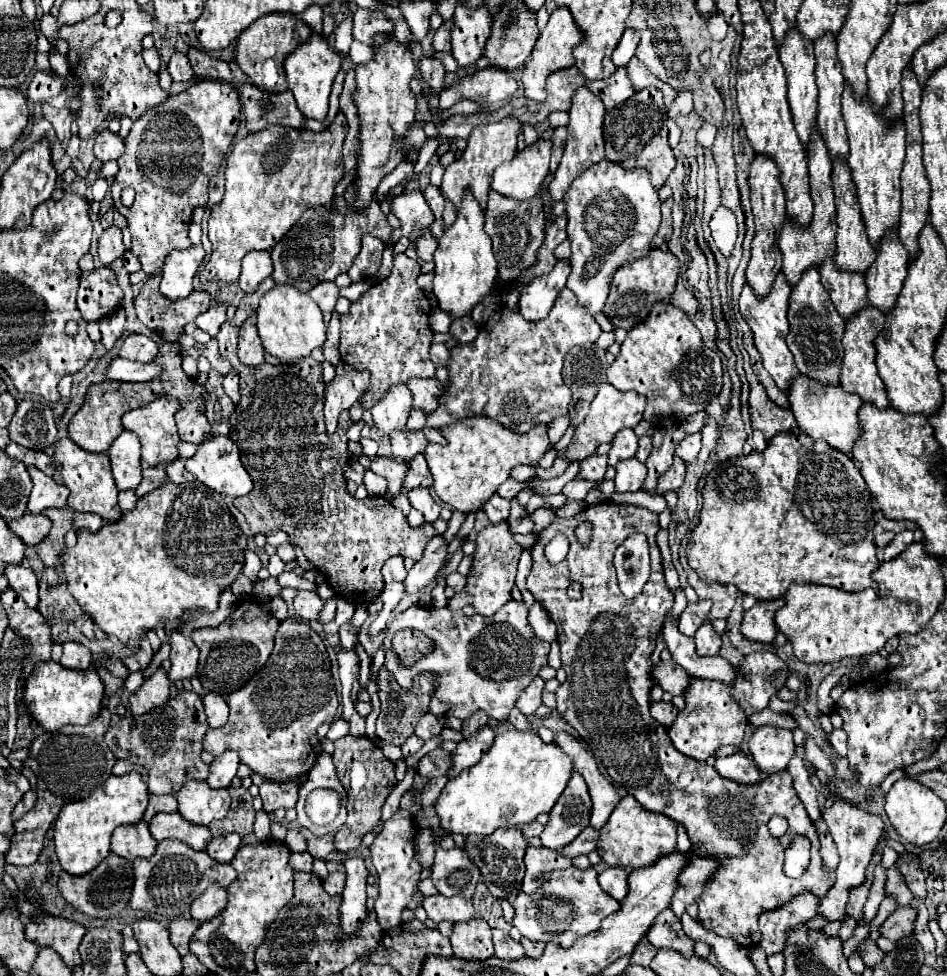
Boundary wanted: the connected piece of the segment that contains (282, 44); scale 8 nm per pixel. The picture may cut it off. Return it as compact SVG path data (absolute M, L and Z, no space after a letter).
M273 13L263 19L257 19L243 35L239 35L237 47L235 47L235 63L241 67L241 71L249 77L249 81L259 89L271 93L287 91L285 73L283 73L283 61L285 57L295 51L299 45L303 45L311 35L311 29L301 21L301 17L295 15L281 15Z

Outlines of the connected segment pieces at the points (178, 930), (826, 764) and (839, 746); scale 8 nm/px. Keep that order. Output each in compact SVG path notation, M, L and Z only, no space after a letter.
M177 917L173 921L169 921L169 933L171 933L171 943L175 945L175 949L179 951L181 957L185 957L191 949L189 949L189 941L195 935L199 923L193 923L193 919L183 919Z
M811 737L805 739L805 751L807 751L807 761L811 761L813 767L817 767L819 771L831 775L831 761L829 761L827 755L815 745L815 741L811 741Z
M833 729L833 733L829 735L829 743L833 745L833 749L839 753L839 755L847 755L847 735L843 729Z

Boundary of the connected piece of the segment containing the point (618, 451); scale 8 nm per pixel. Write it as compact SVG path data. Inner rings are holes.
M619 431L609 451L609 465L617 465L623 459L631 459L637 453L637 435L633 431Z

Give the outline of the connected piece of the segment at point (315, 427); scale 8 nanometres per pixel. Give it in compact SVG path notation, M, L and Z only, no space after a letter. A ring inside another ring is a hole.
M267 277L255 293L245 295L237 307L235 321L225 321L217 335L221 355L231 361L241 375L241 401L229 419L229 437L239 447L241 461L255 483L247 501L239 497L233 503L245 515L253 533L267 533L271 529L285 531L289 541L303 551L311 565L325 573L337 597L353 605L369 603L383 591L383 563L393 555L419 561L437 531L431 523L409 527L407 517L384 497L357 501L347 493L343 469L349 463L345 433L351 421L345 411L337 431L327 435L323 423L325 387L321 363L311 357L295 365L273 367L263 363L255 369L239 363L239 329L256 312L261 297L273 287L275 279Z

